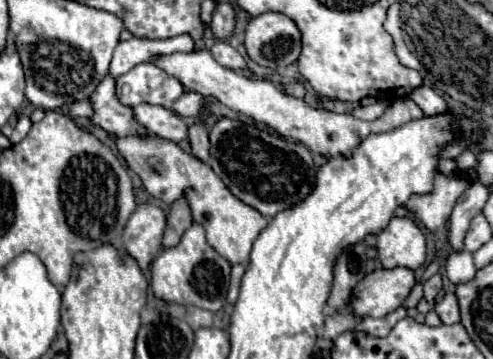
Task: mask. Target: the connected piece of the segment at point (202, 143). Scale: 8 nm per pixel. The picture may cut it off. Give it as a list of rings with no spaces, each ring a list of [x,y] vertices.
[[[192,125],[188,129],[188,141],[190,141],[190,149],[192,149],[192,155],[200,161],[208,161],[208,147],[210,147],[210,141],[208,141],[208,131],[200,125]]]

